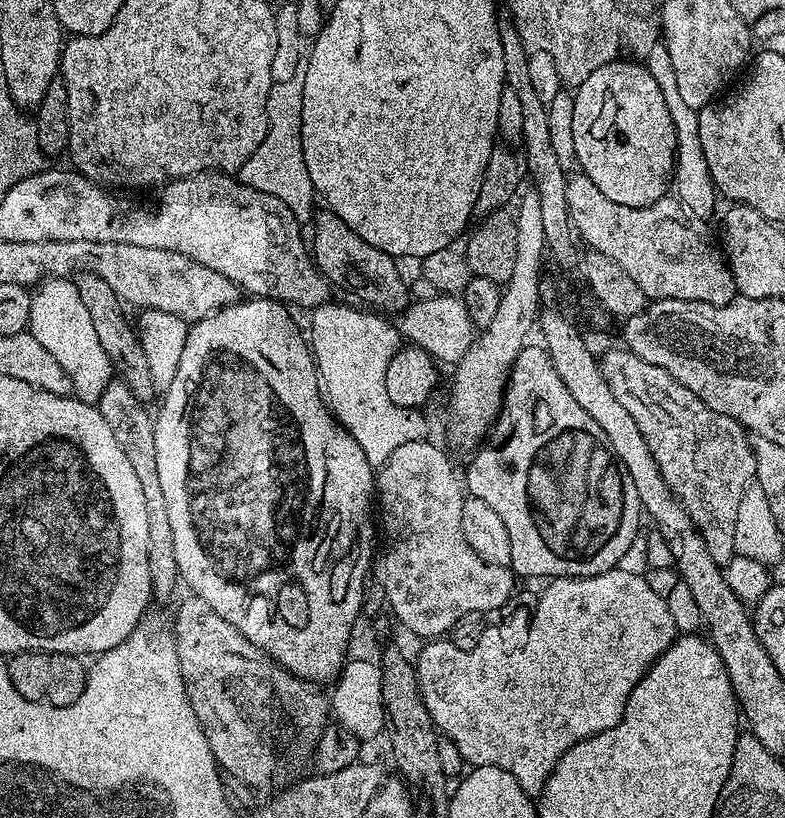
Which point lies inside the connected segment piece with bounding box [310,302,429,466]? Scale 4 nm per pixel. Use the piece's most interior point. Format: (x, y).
(351, 348)

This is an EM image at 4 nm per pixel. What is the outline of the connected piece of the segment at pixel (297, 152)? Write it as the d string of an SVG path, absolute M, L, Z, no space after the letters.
M300 74L290 78L290 82L272 85L268 95L268 133L266 138L262 138L262 146L258 146L258 150L254 150L250 158L246 158L246 162L240 167L238 178L251 188L257 188L266 194L274 194L288 205L297 220L308 222L314 216L314 193L302 154L300 127L303 85L304 77Z

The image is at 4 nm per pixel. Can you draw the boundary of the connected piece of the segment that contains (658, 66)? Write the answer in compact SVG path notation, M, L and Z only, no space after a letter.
M663 42L656 44L654 50L650 50L650 54L646 58L646 66L650 70L650 74L654 74L654 82L658 82L658 86L662 90L662 98L666 98L666 110L670 110L670 118L674 122L676 131L675 199L682 201L701 220L711 221L711 216L716 212L718 193L710 178L710 170L706 166L706 154L702 154L702 138L698 138L698 111L686 106L685 100L680 97L674 66L670 66L670 54Z

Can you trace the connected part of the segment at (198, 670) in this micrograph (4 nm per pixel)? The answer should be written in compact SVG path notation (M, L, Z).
M191 594L185 595L185 597L185 600L176 608L176 620L174 616L174 635L176 637L176 649L178 650L178 666L182 670L182 682L188 695L188 701L194 710L194 714L198 718L198 722L202 726L202 730L206 734L206 742L210 742L210 750L214 754L217 765L227 775L229 772L234 779L240 779L244 783L252 786L268 786L286 779L287 776L296 773L302 762L306 761L307 758L309 761L309 758L315 751L318 738L324 729L329 727L329 697L325 693L323 696L320 693L323 691L317 685L298 678L294 674L290 674L277 660L270 659L262 649L254 646L254 642L250 642L250 638L238 634L238 630L234 630L234 626L230 626L230 622L226 622L226 618L222 618L222 614L214 614L214 610L210 610L210 605L205 600Z

